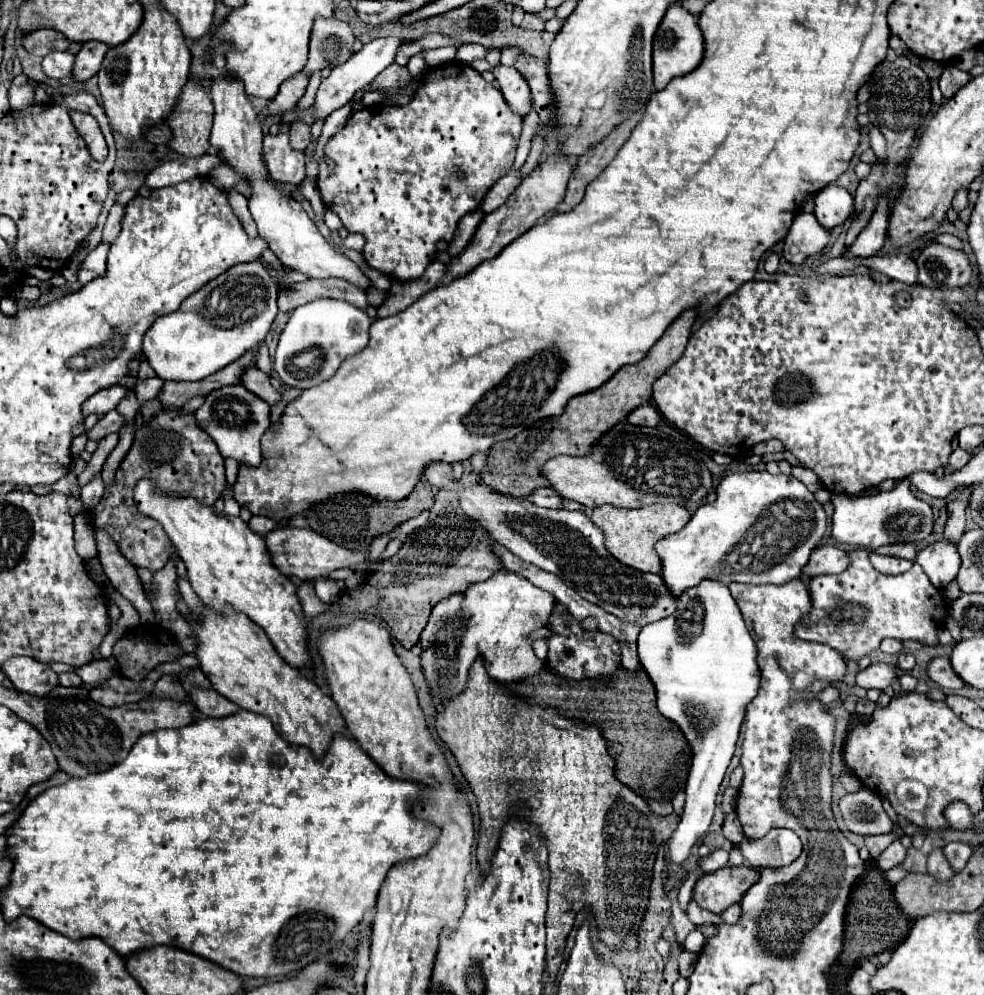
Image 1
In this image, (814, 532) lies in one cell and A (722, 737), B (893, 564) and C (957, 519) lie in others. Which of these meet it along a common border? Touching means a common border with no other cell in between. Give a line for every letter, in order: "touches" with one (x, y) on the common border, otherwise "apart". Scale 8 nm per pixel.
A: touches (703, 580)
B: apart
C: apart

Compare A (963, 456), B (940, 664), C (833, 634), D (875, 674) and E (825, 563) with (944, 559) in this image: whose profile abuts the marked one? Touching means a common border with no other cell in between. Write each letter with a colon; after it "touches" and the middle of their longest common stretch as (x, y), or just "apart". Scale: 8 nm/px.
A: apart
B: apart
C: touches (927, 576)
D: apart
E: apart

